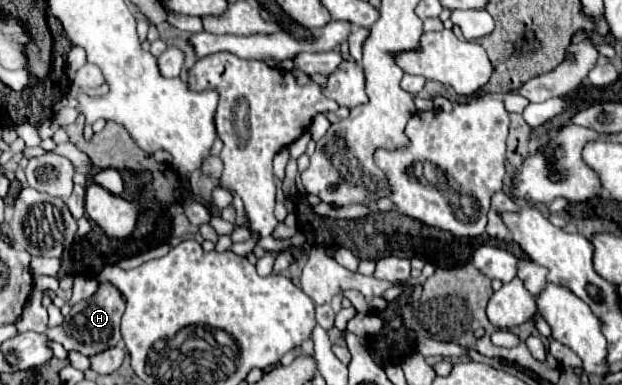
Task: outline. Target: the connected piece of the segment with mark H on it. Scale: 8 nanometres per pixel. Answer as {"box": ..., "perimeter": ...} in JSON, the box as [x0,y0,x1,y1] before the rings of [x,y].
{"box":[48,282,124,356],"perimeter":[[[98,282],[96,294],[88,300],[74,304],[64,318],[64,324],[48,328],[48,338],[60,342],[66,350],[76,350],[84,356],[94,356],[106,348],[112,348],[120,342],[120,316],[124,314],[122,292],[110,282]]]}

